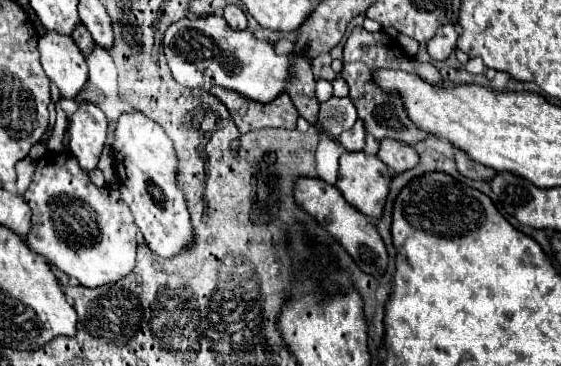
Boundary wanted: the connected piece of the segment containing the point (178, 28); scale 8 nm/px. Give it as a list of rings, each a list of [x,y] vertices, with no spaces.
[[[183,17],[169,25],[163,39],[165,57],[173,79],[185,87],[225,87],[237,91],[253,101],[269,103],[283,89],[289,77],[289,59],[277,55],[273,45],[259,41],[249,31],[233,31],[223,17]]]

